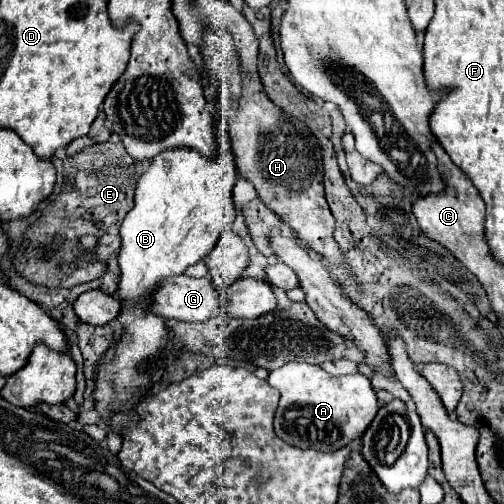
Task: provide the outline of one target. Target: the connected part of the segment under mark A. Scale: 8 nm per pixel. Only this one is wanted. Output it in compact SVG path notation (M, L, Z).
M294 362L294 364L284 364L282 368L270 372L268 384L282 394L276 416L274 416L274 430L284 442L288 442L294 448L302 448L302 450L312 448L318 452L340 450L340 448L348 446L352 440L360 438L378 412L378 400L370 386L370 380L358 372L348 374L348 376L330 376L320 366Z

